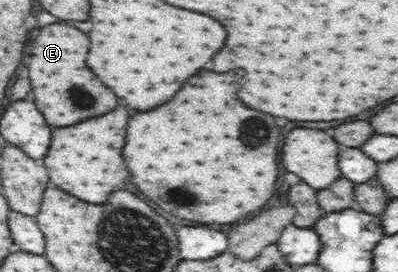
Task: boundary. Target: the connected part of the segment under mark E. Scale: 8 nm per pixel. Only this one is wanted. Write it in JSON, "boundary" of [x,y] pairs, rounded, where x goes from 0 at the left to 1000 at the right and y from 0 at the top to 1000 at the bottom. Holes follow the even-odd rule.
{"boundary":[[[136,85],[101,107],[95,136],[75,158],[75,232],[70,268],[80,298],[80,342],[85,379],[101,401],[101,415],[116,430],[121,460],[136,467],[171,467],[206,438],[261,423],[281,401],[291,401],[296,379],[307,379],[276,327],[256,313],[256,298],[216,246],[216,224],[201,224],[201,202],[216,202],[226,173],[221,129],[201,107],[186,107],[176,92]],[[191,342],[216,342],[231,357],[231,379],[201,379]]]}

